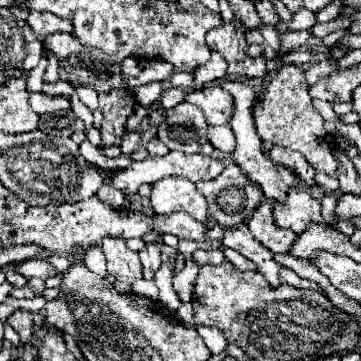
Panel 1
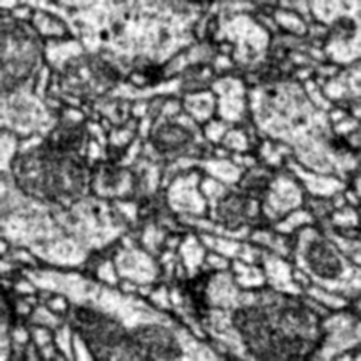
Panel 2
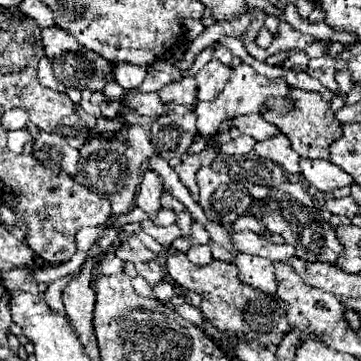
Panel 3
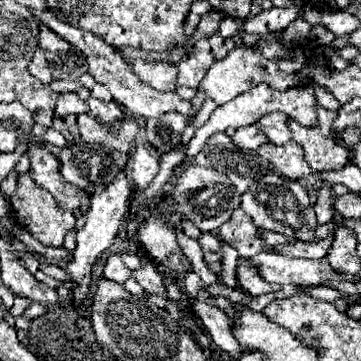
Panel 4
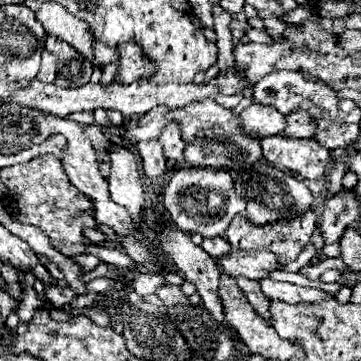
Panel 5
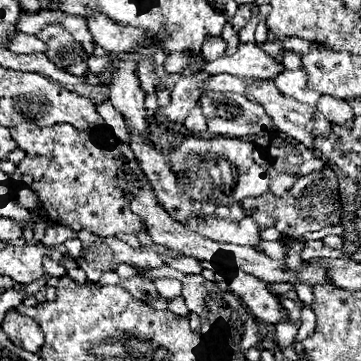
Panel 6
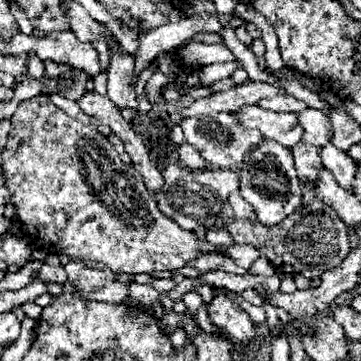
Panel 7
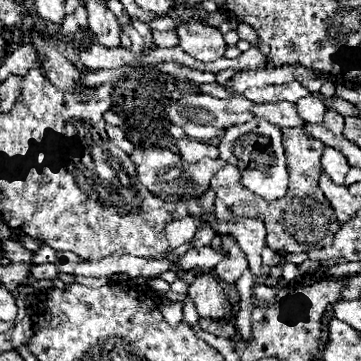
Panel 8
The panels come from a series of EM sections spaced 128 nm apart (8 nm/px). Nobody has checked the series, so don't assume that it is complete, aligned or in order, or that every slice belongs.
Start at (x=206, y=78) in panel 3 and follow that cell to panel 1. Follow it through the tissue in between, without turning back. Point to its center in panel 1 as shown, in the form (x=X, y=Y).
(x=276, y=181)

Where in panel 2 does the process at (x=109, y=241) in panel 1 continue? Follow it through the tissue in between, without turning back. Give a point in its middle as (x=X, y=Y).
(x=142, y=270)

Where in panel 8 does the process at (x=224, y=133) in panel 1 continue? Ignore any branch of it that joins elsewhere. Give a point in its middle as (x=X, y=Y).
(x=335, y=164)

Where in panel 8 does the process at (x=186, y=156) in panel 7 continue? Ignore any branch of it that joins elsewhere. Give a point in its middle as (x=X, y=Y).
(x=192, y=152)

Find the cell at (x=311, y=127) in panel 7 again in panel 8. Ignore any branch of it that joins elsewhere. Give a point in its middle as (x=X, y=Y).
(x=311, y=109)

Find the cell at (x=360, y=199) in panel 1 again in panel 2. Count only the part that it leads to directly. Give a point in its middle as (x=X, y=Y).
(x=349, y=217)

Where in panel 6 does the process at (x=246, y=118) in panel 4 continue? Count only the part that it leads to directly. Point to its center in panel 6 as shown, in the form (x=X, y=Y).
(x=342, y=75)

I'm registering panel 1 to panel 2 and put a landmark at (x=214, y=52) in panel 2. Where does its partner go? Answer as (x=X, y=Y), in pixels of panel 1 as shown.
(x=210, y=44)

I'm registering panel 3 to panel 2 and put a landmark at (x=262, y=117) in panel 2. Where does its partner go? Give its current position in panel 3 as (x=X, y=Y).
(x=258, y=107)

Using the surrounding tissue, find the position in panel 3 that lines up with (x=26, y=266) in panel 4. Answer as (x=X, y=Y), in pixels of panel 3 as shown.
(x=35, y=274)

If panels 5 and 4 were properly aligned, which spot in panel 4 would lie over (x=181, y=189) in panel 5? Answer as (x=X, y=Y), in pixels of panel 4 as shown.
(x=174, y=181)

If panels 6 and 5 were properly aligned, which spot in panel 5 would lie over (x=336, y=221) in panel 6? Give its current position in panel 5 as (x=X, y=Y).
(x=319, y=247)

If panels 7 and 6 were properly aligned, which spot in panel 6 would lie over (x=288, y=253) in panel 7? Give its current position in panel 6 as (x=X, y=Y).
(x=293, y=217)

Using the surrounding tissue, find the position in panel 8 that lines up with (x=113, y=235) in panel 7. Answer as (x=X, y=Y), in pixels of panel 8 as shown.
(x=103, y=225)

